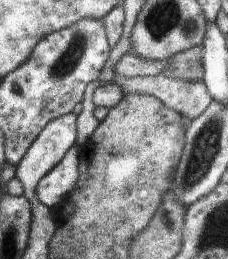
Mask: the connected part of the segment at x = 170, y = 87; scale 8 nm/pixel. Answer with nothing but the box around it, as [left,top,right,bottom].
[110,74,212,121]

